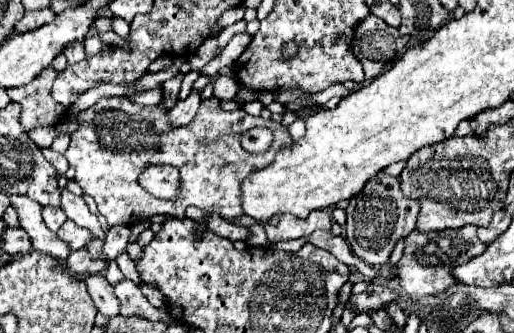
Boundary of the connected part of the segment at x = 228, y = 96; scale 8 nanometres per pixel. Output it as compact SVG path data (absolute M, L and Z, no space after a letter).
M217 76L215 80L213 80L213 94L219 98L219 100L223 100L223 102L229 102L229 100L233 100L235 98L235 94L237 94L237 82L235 80L231 80L231 78L227 78L227 76Z

